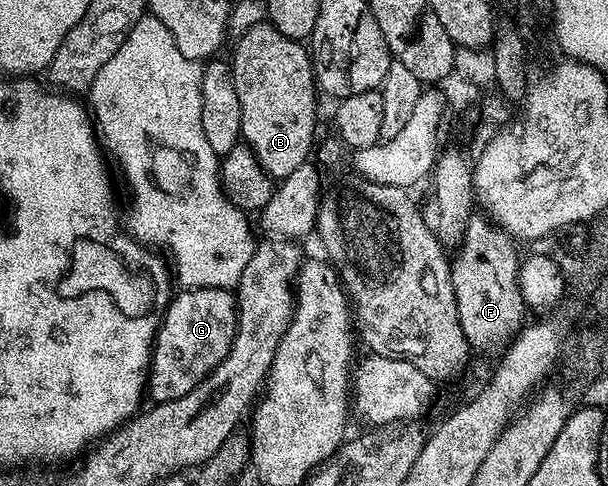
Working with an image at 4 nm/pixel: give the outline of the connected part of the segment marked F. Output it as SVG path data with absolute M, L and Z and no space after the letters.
M474 217L469 220L456 248L457 256L452 256L459 325L463 325L463 333L474 352L493 351L496 347L501 349L511 344L526 322L527 308L517 283L519 254L516 246L513 236L496 223L485 217Z

